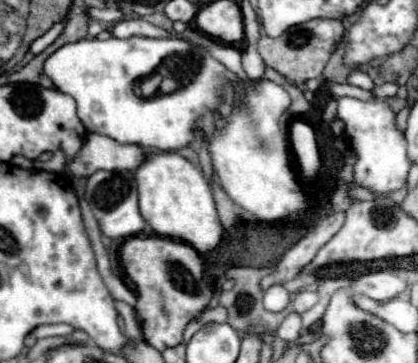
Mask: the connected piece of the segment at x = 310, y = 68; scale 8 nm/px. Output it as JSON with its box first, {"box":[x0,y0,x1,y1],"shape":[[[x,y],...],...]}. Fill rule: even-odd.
{"box":[259,19,345,87],"shape":[[[313,19],[297,27],[291,27],[287,33],[283,33],[277,39],[271,37],[259,39],[259,55],[267,67],[281,73],[289,83],[301,87],[305,85],[305,81],[313,77],[321,77],[331,53],[341,43],[343,33],[345,33],[343,25],[337,19]]]}

